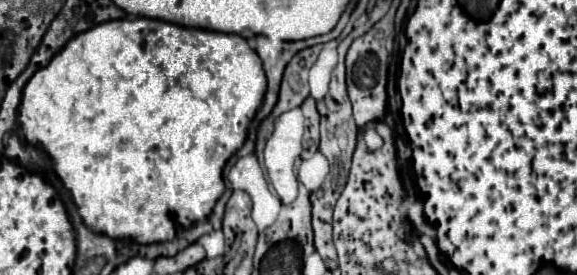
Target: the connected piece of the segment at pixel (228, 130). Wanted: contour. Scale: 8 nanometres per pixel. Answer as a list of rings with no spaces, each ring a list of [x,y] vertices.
[[[146,17],[106,21],[70,39],[66,47],[52,57],[50,65],[36,71],[34,77],[28,81],[28,85],[24,87],[20,109],[18,109],[20,137],[26,143],[40,145],[48,151],[58,177],[62,179],[64,187],[70,191],[74,203],[78,205],[80,217],[92,231],[110,235],[112,239],[130,237],[138,243],[160,243],[160,241],[174,239],[176,225],[190,227],[192,223],[202,221],[210,215],[210,211],[214,209],[214,203],[224,193],[222,169],[226,161],[242,147],[248,125],[256,115],[258,107],[262,105],[264,93],[266,93],[266,75],[262,71],[262,61],[258,59],[258,53],[240,35],[216,33],[216,31],[204,31],[204,29],[186,29],[174,23],[146,19]]]

